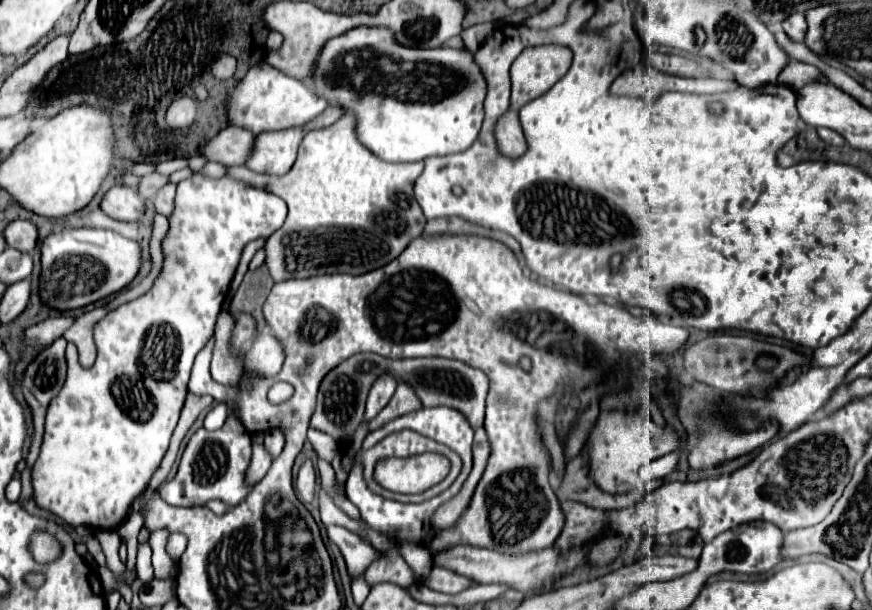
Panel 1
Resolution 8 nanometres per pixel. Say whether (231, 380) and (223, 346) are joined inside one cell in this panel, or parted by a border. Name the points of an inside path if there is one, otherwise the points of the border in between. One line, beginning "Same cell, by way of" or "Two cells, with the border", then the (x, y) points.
Same cell, by way of (232, 363)

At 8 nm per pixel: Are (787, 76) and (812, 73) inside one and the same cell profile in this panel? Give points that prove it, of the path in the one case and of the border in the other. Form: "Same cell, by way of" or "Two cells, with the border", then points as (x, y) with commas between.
Same cell, by way of (799, 75)

